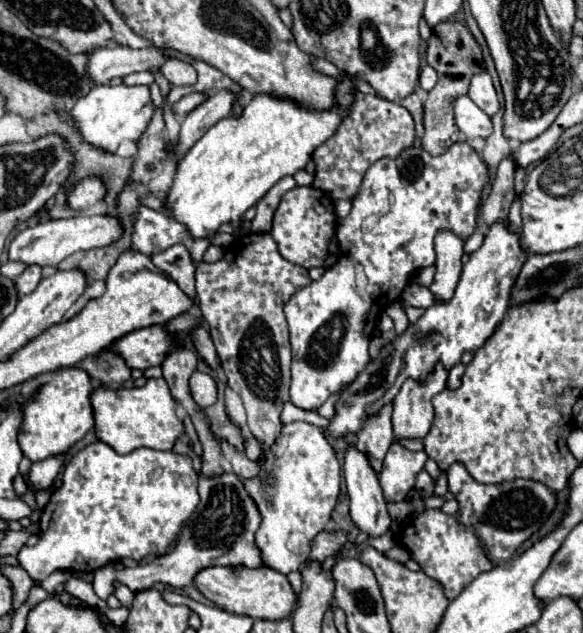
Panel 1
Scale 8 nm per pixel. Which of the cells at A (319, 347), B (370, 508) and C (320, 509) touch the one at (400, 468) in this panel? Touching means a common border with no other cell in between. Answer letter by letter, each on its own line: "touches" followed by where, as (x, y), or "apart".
A: apart
B: touches (381, 489)
C: apart

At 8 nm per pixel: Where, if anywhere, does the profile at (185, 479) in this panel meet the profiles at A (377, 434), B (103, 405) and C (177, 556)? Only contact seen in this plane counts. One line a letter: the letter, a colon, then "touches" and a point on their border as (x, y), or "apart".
A: apart
B: touches (132, 450)
C: touches (195, 507)

